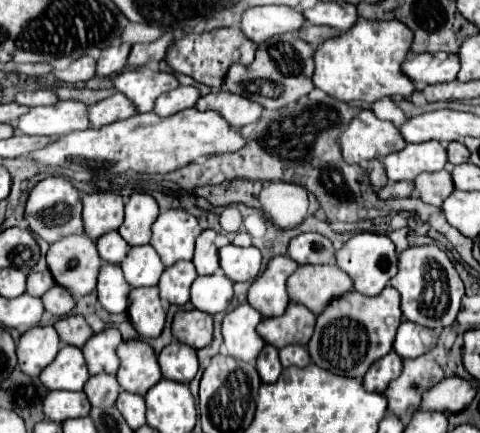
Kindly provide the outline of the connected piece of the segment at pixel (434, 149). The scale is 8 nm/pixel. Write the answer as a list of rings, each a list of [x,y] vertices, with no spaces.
[[[426,141],[420,145],[406,145],[402,151],[382,159],[390,183],[414,181],[418,173],[440,171],[448,163],[446,147],[438,141]]]

